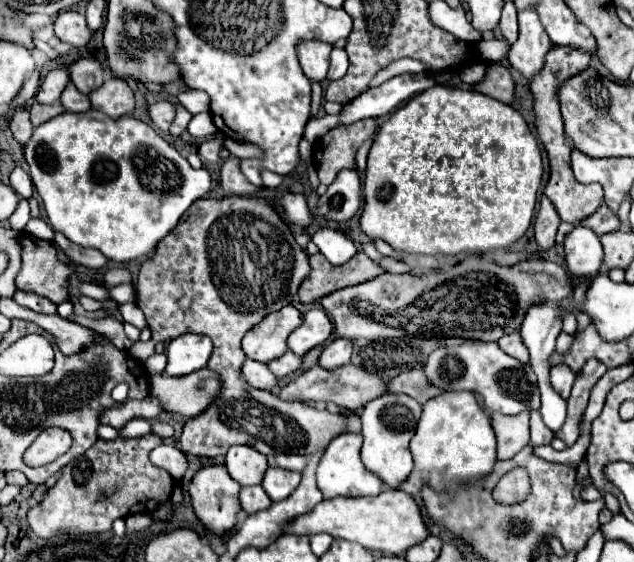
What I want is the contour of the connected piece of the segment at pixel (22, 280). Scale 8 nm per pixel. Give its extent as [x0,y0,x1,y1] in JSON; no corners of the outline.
[17,236,71,304]

